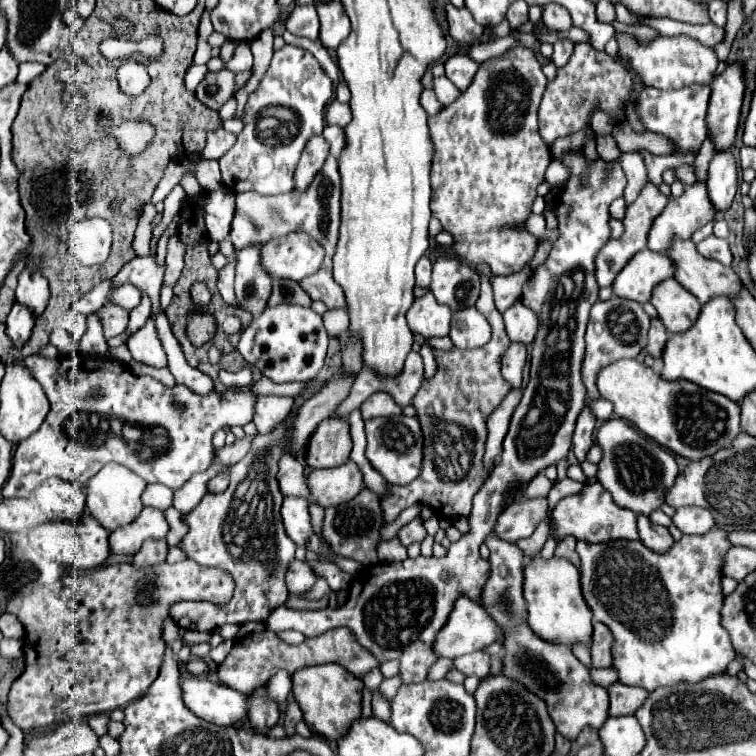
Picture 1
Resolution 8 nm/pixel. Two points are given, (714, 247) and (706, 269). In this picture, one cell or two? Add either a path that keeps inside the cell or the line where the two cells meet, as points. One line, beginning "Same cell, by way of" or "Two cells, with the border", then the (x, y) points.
Two cells, with the border (696, 245), (697, 250), (699, 251), (699, 254), (701, 256), (704, 256), (706, 259), (716, 260), (718, 263), (731, 267)

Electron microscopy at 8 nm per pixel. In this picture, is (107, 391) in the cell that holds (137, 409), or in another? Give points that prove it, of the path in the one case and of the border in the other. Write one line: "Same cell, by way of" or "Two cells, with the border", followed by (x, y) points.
Same cell, by way of (137, 412), (117, 406)

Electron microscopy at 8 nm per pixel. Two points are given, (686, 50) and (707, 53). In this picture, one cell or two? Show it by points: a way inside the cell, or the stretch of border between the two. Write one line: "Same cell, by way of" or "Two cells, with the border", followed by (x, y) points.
Same cell, by way of (697, 48)

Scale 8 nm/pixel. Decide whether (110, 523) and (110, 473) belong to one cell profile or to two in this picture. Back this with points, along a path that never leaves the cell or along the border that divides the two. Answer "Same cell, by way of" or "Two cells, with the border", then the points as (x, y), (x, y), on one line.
Same cell, by way of (113, 498)

